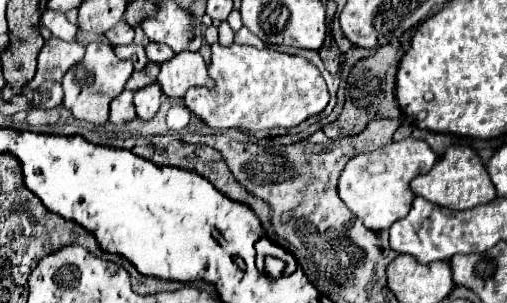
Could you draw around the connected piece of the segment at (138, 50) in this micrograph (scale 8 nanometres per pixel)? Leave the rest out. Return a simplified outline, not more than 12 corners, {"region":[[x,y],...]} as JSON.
{"region":[[141,44],[117,46],[121,60],[131,60],[135,70],[149,62]]}

